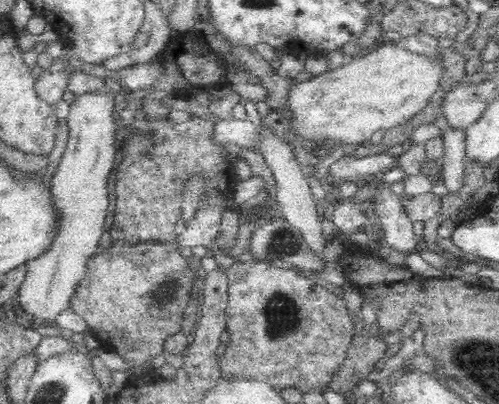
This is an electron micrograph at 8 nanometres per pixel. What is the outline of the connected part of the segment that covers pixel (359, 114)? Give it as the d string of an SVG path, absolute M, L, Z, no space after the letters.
M381 41L374 47L345 61L334 70L314 76L307 81L294 85L289 91L287 107L293 113L291 124L309 142L309 146L317 151L322 140L333 140L337 144L362 144L372 138L376 131L385 131L411 120L420 113L439 88L446 66L441 56L436 59L419 55L402 48L400 44Z

